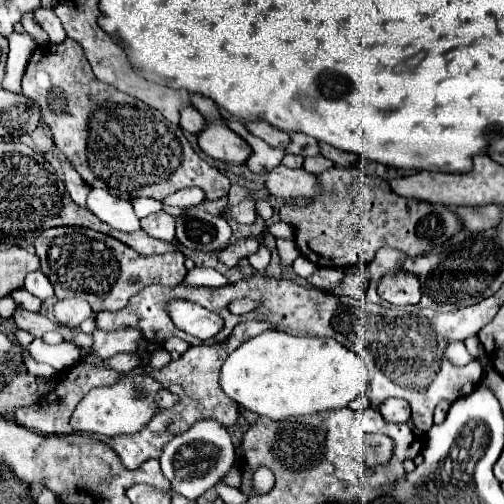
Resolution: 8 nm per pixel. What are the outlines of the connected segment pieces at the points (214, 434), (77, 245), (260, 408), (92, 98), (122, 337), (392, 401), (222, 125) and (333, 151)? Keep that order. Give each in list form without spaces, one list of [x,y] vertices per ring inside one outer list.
[[[202,418],[196,424],[192,424],[186,432],[176,434],[160,454],[160,466],[164,476],[172,482],[172,488],[190,498],[196,500],[202,496],[208,488],[212,488],[216,482],[222,480],[222,476],[230,470],[230,466],[236,462],[236,452],[232,438],[218,420],[214,418]]]
[[[58,226],[44,230],[36,242],[36,254],[42,262],[42,272],[54,286],[54,296],[58,300],[78,296],[90,302],[94,312],[116,312],[122,310],[128,300],[150,284],[178,286],[184,282],[188,270],[184,266],[184,254],[174,250],[168,254],[142,256],[130,246],[118,242],[116,238],[94,232],[90,228]]]
[[[266,330],[244,342],[226,358],[220,370],[220,386],[234,402],[250,412],[270,420],[282,420],[288,416],[346,408],[354,398],[366,392],[368,372],[364,362],[334,338],[292,336]]]
[[[72,38],[34,50],[22,78],[22,92],[40,104],[54,144],[66,154],[88,186],[104,188],[126,200],[144,196],[160,202],[192,186],[202,188],[206,200],[218,200],[230,190],[230,180],[192,150],[178,124],[168,122],[142,100],[100,82],[86,60],[84,48]]]
[[[118,328],[118,330],[94,330],[92,350],[100,358],[112,358],[118,352],[136,352],[138,342],[144,340],[142,332],[136,328]]]
[[[388,398],[386,402],[382,402],[382,406],[378,406],[378,410],[388,422],[410,420],[410,404],[404,402],[402,398]]]
[[[192,94],[190,102],[198,112],[204,114],[204,120],[206,120],[206,128],[198,132],[198,146],[208,156],[222,162],[228,162],[228,164],[246,162],[248,156],[252,154],[252,148],[242,136],[238,136],[234,130],[228,128],[218,108],[206,108],[206,106],[216,106],[216,104],[202,94]]]
[[[320,144],[320,150],[322,150],[322,154],[326,156],[326,158],[330,158],[336,166],[342,166],[342,168],[348,168],[348,166],[352,166],[356,160],[358,160],[358,154],[352,154],[352,152],[342,152],[342,150],[338,150],[338,148],[334,148],[334,146],[330,146],[330,144]]]

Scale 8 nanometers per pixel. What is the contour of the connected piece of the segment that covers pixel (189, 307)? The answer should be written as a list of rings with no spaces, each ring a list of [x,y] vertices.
[[[174,300],[170,302],[168,312],[180,330],[184,330],[186,334],[198,336],[200,340],[208,340],[218,330],[222,330],[222,318],[194,302]]]

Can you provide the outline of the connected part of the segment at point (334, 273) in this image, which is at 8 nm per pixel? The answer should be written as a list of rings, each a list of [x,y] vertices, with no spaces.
[[[318,268],[318,270],[316,270],[312,276],[308,276],[306,280],[308,280],[312,286],[316,286],[316,288],[328,290],[328,288],[340,284],[342,276],[344,276],[342,268]]]

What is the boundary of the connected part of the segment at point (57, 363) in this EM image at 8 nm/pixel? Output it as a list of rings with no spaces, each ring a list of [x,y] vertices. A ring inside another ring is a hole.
[[[34,338],[32,344],[26,348],[38,362],[46,362],[54,366],[58,372],[74,366],[80,360],[80,348],[72,342],[60,342],[56,346],[44,344],[40,338]]]

